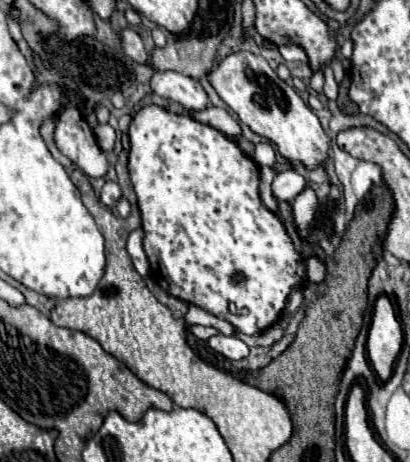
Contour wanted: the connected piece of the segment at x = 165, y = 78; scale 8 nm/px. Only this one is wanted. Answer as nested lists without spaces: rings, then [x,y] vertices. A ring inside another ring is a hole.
[[[155,72],[151,78],[153,94],[179,102],[187,110],[203,110],[209,104],[203,86],[179,72]]]

